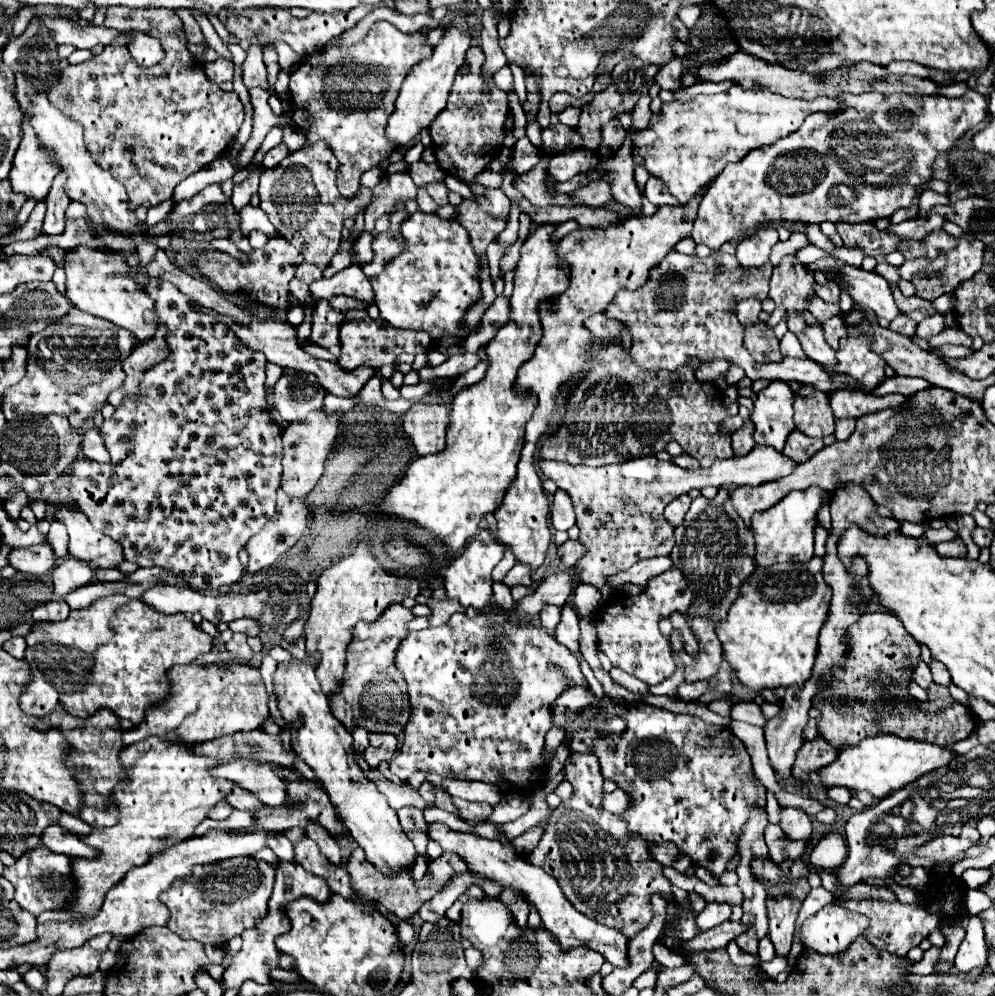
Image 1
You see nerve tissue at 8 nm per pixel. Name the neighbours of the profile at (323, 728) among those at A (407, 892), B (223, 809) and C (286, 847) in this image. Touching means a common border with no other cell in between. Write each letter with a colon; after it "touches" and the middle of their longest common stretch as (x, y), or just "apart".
A: touches (381, 870)
B: apart
C: apart

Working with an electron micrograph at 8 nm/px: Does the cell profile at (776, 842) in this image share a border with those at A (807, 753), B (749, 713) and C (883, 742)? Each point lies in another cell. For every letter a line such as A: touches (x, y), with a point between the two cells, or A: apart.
A: apart
B: apart
C: apart

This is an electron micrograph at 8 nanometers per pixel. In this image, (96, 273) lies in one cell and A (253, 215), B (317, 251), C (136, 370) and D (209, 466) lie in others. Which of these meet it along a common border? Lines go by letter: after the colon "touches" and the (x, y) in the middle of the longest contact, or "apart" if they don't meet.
A: apart
B: apart
C: touches (149, 339)
D: touches (150, 298)

